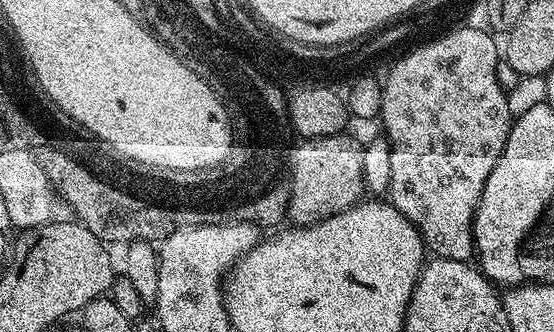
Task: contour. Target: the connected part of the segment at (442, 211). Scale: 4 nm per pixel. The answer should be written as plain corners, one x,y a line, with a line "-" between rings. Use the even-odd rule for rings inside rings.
474,26
446,31
437,37
438,40
399,57
383,76
379,120
385,123
383,132
391,150
387,196
415,227
420,228
421,239
434,257
469,262
475,256
473,219
479,198
505,149
511,117
507,93
499,86
497,77
498,41

